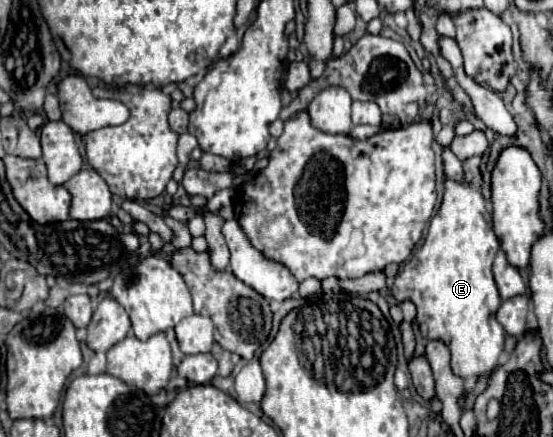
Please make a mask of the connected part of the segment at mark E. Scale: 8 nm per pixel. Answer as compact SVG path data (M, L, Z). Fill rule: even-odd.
M469 157L463 161L463 181L445 177L443 203L429 223L423 247L413 253L391 287L399 303L405 299L415 303L423 337L439 339L449 345L451 369L459 377L481 377L489 373L497 365L505 341L505 331L495 319L501 297L491 273L499 241L487 219L479 165L481 157Z

